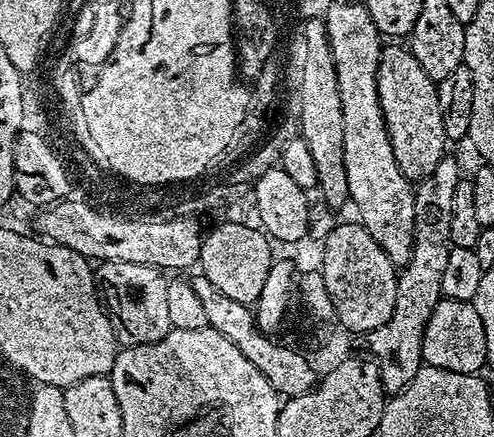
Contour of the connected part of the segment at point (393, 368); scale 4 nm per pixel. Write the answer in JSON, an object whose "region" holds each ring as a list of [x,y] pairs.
{"region":[[[452,155],[441,158],[439,167],[431,171],[415,185],[415,243],[411,251],[411,259],[400,266],[395,291],[395,311],[391,311],[391,319],[383,323],[383,327],[375,327],[375,331],[367,334],[368,352],[376,361],[381,375],[381,382],[386,394],[392,395],[403,391],[411,379],[422,367],[423,331],[427,331],[427,323],[435,311],[435,307],[443,300],[443,271],[447,268],[447,255],[453,248],[451,239],[451,206],[455,203],[455,187],[463,180],[463,173]]]}

